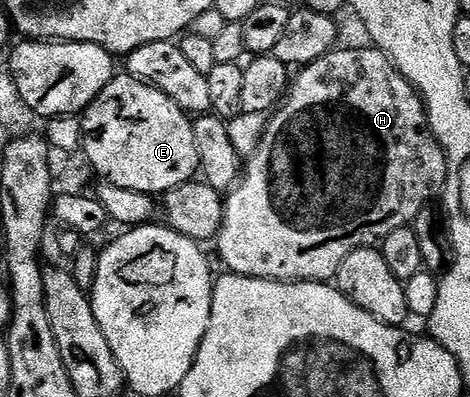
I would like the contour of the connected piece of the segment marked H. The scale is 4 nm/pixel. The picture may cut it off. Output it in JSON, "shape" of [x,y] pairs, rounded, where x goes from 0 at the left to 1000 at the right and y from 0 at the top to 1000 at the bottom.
{"shape":[[[730,116],[717,118],[713,126],[696,131],[685,146],[677,146],[668,156],[645,164],[636,174],[638,181],[619,194],[613,234],[604,242],[604,254],[596,259],[594,272],[585,275],[577,285],[566,327],[557,338],[553,350],[553,365],[549,378],[540,378],[540,388],[526,395],[523,411],[517,416],[515,431],[500,463],[494,466],[489,481],[483,486],[477,509],[477,547],[472,549],[472,569],[468,572],[468,592],[460,597],[455,607],[455,622],[468,632],[468,655],[479,665],[487,688],[504,695],[530,695],[532,700],[557,700],[560,705],[602,705],[606,710],[636,710],[649,705],[651,710],[668,710],[670,715],[687,715],[691,710],[706,710],[715,703],[715,683],[728,670],[728,660],[736,650],[736,640],[745,640],[753,630],[764,625],[779,625],[785,620],[806,617],[809,607],[817,602],[821,589],[830,589],[830,579],[847,579],[849,574],[866,574],[879,562],[898,526],[913,521],[921,511],[919,504],[938,491],[945,479],[945,461],[953,446],[953,385],[940,378],[940,368],[923,348],[923,338],[915,327],[911,315],[911,280],[902,272],[902,249],[894,244],[891,232],[862,191],[836,166],[830,156],[830,146],[819,131],[809,128],[798,116],[781,116],[783,121],[730,121]]]}

